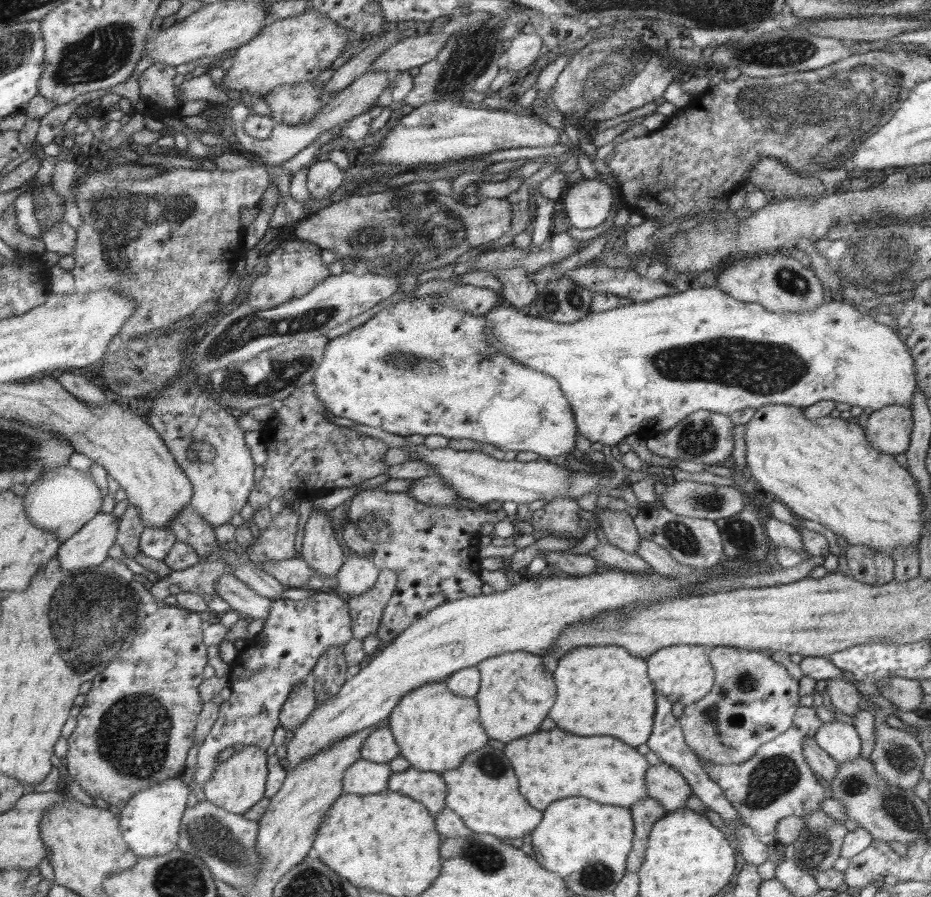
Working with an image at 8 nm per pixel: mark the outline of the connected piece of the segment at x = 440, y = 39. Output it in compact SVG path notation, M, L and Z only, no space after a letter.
M441 32L404 37L375 58L368 71L384 71L392 76L397 71L404 72L415 66L421 67L440 54L450 35Z

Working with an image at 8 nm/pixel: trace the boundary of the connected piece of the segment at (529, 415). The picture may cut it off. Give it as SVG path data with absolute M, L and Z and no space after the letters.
M424 294L424 296L407 295L404 300L378 312L359 327L330 340L311 383L315 386L319 400L323 402L326 410L334 416L353 420L360 425L378 427L390 434L399 434L404 437L412 434L420 434L420 436L425 437L431 434L440 434L440 436L449 439L468 438L479 444L491 444L503 451L515 450L518 453L522 450L530 450L546 458L572 452L576 444L578 426L568 399L561 392L559 382L547 374L531 369L529 366L495 351L487 341L489 334L485 329L485 324L484 315L473 315L458 310L456 307L443 305L434 299L432 294Z

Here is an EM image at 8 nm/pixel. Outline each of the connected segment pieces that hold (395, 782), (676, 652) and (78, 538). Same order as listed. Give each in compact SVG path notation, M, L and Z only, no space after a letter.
M410 766L402 772L392 772L388 789L421 802L434 818L447 808L447 786L439 773Z
M668 646L654 652L648 658L648 676L656 686L658 694L662 694L670 704L680 703L690 706L711 692L715 684L715 673L710 659L710 648L704 646Z
M98 513L59 546L56 558L62 570L94 568L109 560L108 550L117 539L118 527L113 513Z

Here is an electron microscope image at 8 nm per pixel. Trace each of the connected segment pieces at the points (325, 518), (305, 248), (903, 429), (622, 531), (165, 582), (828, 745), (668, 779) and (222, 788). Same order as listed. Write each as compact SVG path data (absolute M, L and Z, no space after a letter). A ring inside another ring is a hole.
M312 509L304 526L302 558L315 576L336 577L344 562L344 552L332 529L328 512Z
M300 239L282 241L265 260L267 272L252 282L247 296L247 303L256 310L270 310L289 300L300 299L331 276L328 266L321 261L321 248Z
M888 405L873 411L864 428L868 442L882 454L906 452L913 430L913 412L904 405Z
M597 508L593 511L597 522L604 531L608 543L624 552L634 554L638 548L641 536L633 523L627 511L617 511L604 509L599 511Z
M223 558L212 562L200 560L194 566L172 571L166 578L159 578L149 591L151 596L160 604L164 598L179 592L193 592L194 594L198 592L200 596L203 596L215 617L218 617L226 613L230 606L218 596L215 591L215 584L220 576L228 573L233 575L233 570L229 568Z
M842 721L822 723L813 739L834 761L852 762L860 756L860 737L855 726Z
M665 763L650 765L646 770L646 790L650 797L662 803L667 811L686 807L685 802L693 793L686 779Z
M244 745L238 747L230 759L214 767L213 777L205 782L203 791L205 800L213 802L216 806L223 808L226 812L242 815L251 809L254 804L264 797L266 788L266 776L268 774L267 752L260 750L256 745ZM238 749L241 749L238 751Z

